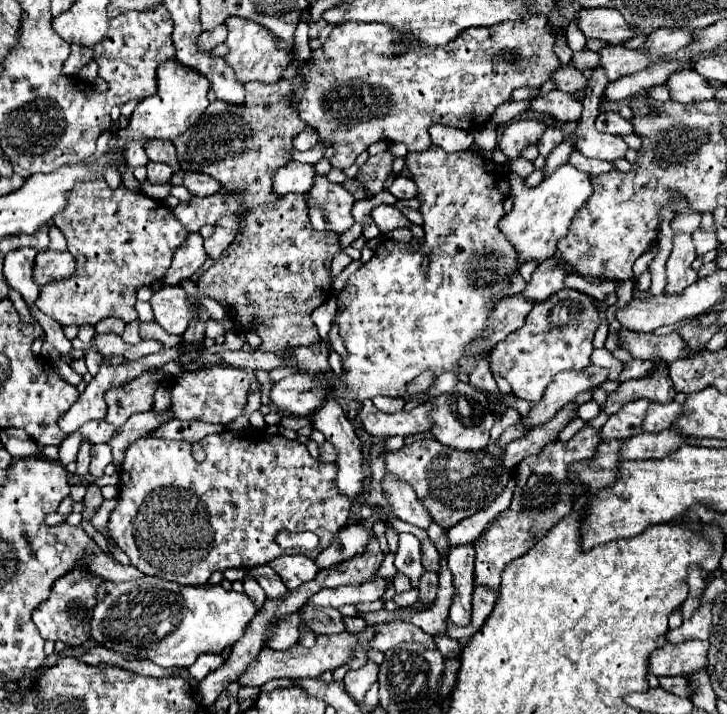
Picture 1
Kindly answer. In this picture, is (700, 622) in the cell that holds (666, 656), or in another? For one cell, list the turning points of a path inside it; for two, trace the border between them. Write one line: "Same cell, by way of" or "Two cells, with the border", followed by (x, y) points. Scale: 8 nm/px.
Two cells, with the border (668, 642), (671, 642), (672, 644), (681, 644), (683, 641), (693, 639), (708, 640)

